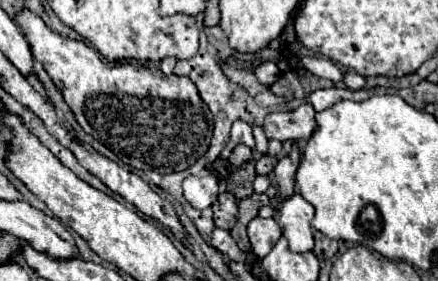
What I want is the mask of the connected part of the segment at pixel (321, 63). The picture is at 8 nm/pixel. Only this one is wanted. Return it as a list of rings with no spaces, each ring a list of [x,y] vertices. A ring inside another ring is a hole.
[[[303,57],[301,59],[303,61],[303,65],[311,71],[311,73],[315,73],[317,77],[325,77],[325,79],[331,79],[331,81],[343,81],[343,73],[339,71],[339,67],[333,63],[333,61],[329,61],[329,59],[313,59],[313,57]]]

